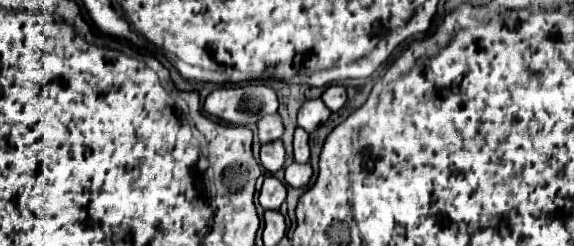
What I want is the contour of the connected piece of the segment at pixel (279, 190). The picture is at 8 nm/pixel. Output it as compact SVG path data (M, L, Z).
M267 177L259 191L259 203L263 209L279 209L287 197L287 187L277 177Z

